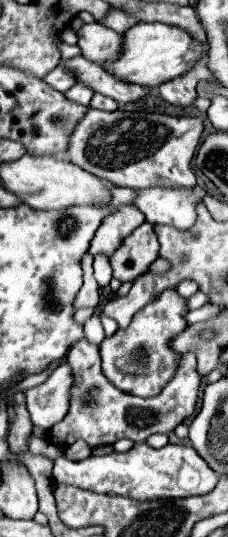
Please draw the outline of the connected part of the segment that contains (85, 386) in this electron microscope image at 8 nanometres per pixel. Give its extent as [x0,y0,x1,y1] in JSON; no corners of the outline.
[50,340,202,448]

